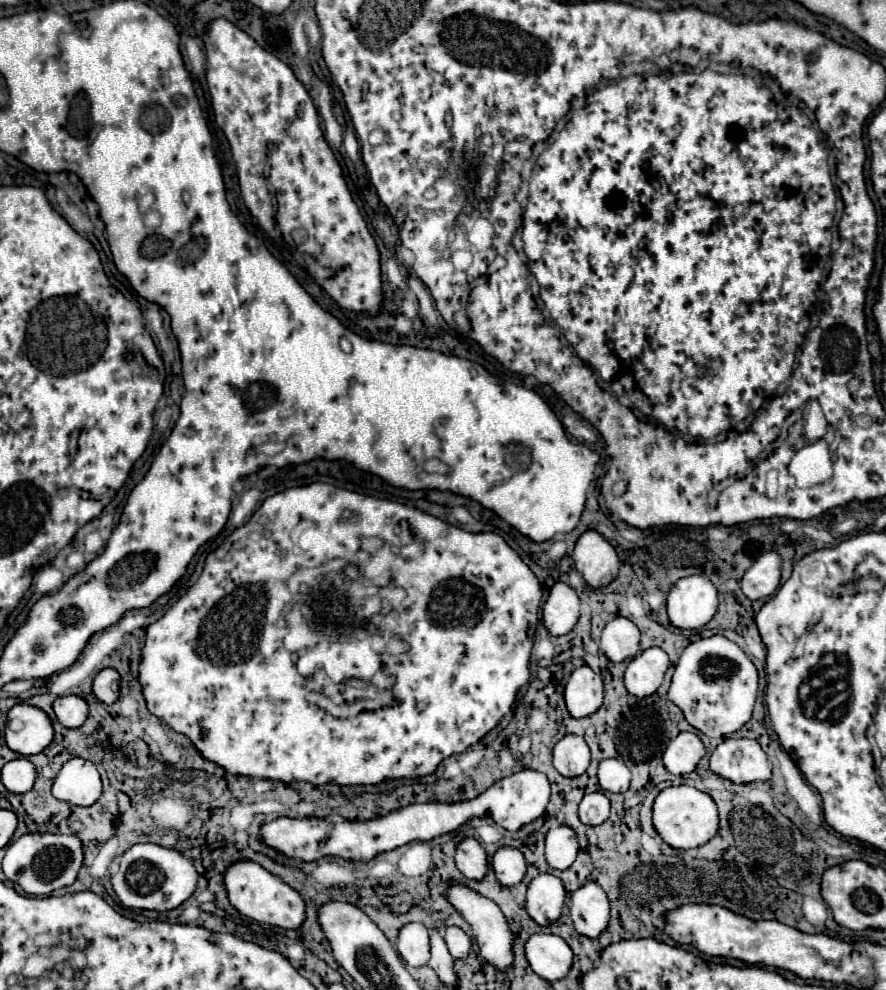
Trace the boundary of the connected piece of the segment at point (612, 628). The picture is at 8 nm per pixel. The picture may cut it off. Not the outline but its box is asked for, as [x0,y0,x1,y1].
[599,617,639,661]

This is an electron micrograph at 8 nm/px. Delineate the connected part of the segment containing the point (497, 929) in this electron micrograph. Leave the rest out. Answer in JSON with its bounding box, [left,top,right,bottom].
[447,885,513,971]

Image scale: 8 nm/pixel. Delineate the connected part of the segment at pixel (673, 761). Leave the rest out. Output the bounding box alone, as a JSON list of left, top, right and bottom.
[663,733,705,775]

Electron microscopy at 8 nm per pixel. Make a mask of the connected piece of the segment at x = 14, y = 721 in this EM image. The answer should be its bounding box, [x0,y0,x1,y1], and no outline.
[5,703,53,757]

